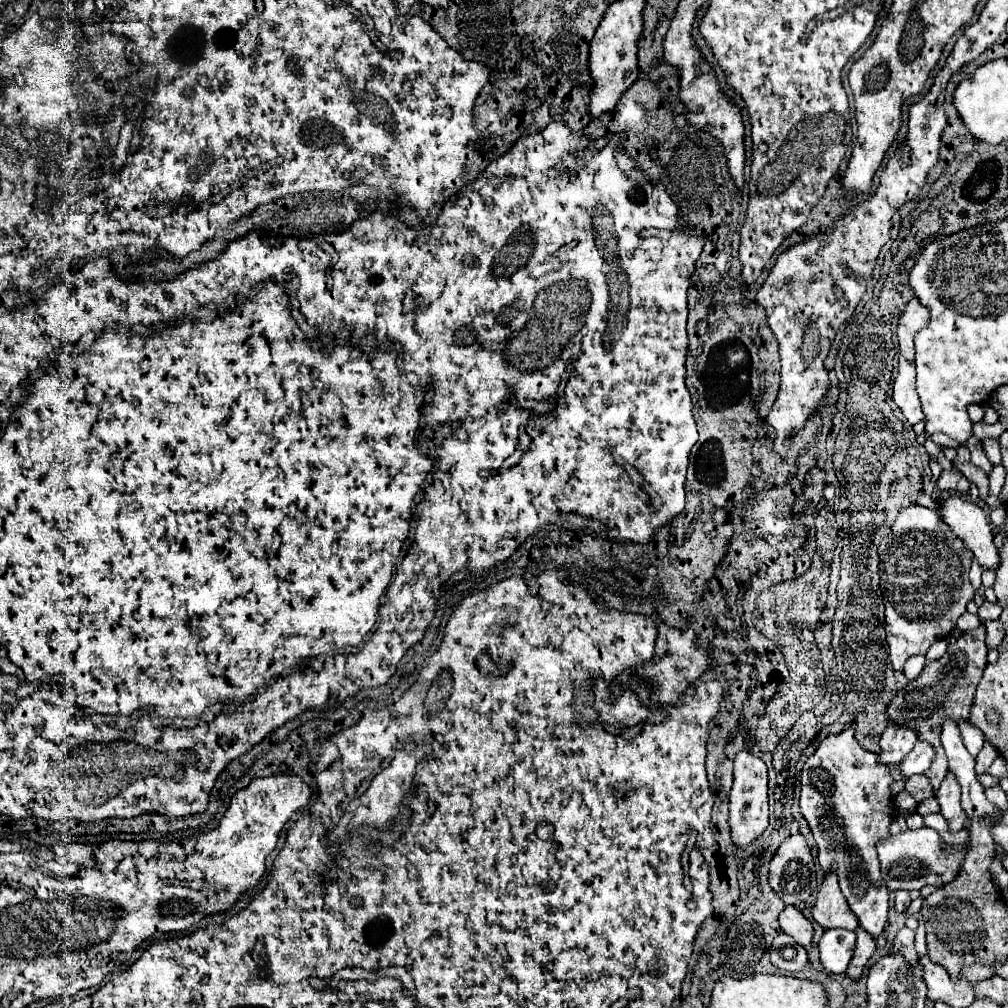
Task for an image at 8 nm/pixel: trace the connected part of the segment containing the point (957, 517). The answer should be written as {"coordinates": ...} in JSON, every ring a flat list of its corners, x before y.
{"coordinates":[[948,496,938,500,938,512,942,522,946,522,952,532,974,552,976,560,984,568,998,568,998,548,992,542,992,528,980,506,960,496]]}

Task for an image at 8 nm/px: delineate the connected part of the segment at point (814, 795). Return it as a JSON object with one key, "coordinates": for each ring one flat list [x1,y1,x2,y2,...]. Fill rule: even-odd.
{"coordinates":[[852,726,824,738,802,768,800,810,818,844,818,862,824,872,838,876,840,890,858,916,860,928,874,938,882,934,888,918,888,888,880,874,876,842,890,834,888,826,896,818,890,782,890,768,880,766,876,754,860,748]]}

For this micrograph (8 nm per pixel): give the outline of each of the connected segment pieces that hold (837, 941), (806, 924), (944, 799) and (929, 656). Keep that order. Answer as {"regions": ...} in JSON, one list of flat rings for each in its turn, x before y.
{"regions":[[[824,930,820,940,820,962,826,972,844,974,856,946,856,932,850,930]],[[786,906,778,918,780,922,780,928,782,932,790,934,800,946,808,948,808,944,812,942,812,934,814,934,814,928,810,924,810,920,794,906]],[[948,774,948,778,934,792,934,798,940,804,940,814,946,818,950,832,958,832,958,830,966,828,968,820,960,806,960,786,956,784,954,774]],[[944,638,936,640,936,642,930,646,930,650,926,652,926,660,936,660,936,658,940,658,940,656,946,652,946,648,948,648,948,640,944,640]]]}

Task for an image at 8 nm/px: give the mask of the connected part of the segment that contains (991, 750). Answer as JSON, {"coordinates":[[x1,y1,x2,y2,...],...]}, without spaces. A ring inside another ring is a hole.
{"coordinates":[[986,740,986,742,984,742,982,752,976,756,976,772,986,772,986,770,988,770,988,766,990,766,996,758,998,758,996,748]]}

